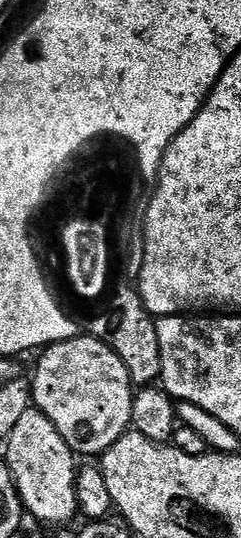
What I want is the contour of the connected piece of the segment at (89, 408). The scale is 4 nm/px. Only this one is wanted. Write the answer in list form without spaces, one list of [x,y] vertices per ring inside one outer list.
[[[89,337],[51,343],[39,355],[42,356],[34,371],[33,406],[56,425],[71,451],[79,456],[101,456],[131,426],[135,388],[124,361],[108,344]]]

